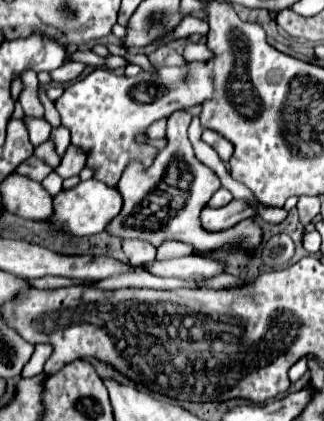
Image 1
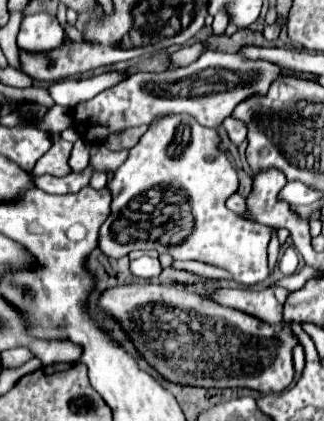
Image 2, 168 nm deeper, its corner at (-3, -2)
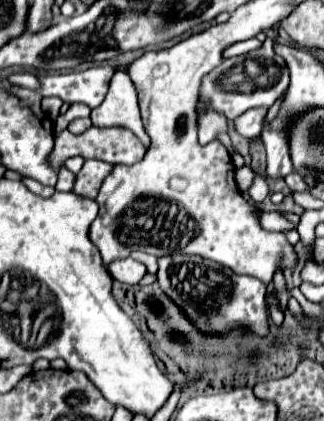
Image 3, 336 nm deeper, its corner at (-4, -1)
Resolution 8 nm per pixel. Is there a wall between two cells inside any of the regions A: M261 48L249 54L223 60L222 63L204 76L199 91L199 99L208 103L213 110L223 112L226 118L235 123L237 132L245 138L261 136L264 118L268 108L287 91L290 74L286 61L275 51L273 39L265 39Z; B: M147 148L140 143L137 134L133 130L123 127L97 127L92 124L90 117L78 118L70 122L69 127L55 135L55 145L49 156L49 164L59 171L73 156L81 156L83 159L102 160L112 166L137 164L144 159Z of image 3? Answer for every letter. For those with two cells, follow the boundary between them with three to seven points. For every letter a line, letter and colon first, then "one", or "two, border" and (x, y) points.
A: two, border (267, 108), (265, 106), (252, 107), (232, 121)
B: two, border (92, 124), (88, 129), (77, 134), (68, 128)

